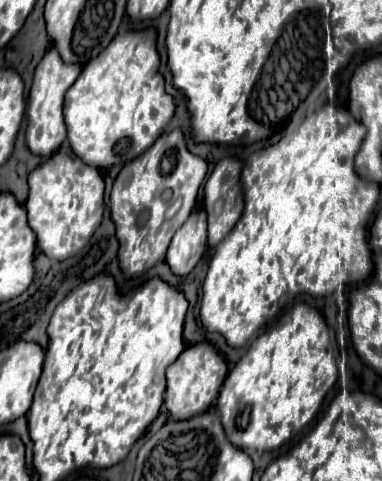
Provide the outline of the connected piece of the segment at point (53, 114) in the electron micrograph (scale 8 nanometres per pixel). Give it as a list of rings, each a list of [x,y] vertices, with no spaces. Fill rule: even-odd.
[[[50,49],[44,55],[44,59],[40,61],[40,65],[38,65],[38,69],[34,73],[32,89],[30,89],[28,127],[26,127],[26,145],[34,155],[40,155],[40,157],[48,159],[64,143],[64,139],[66,139],[66,125],[64,125],[64,113],[62,113],[64,95],[74,85],[80,71],[82,71],[82,67],[64,63],[56,49]]]

